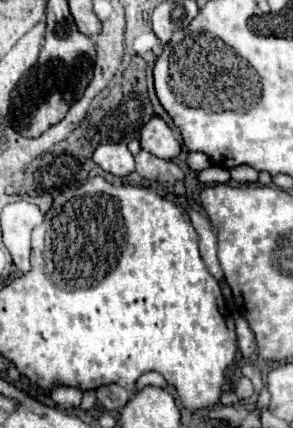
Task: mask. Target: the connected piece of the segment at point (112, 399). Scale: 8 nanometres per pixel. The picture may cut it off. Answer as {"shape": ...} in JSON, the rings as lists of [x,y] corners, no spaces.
{"shape":[[[108,384],[108,386],[100,386],[96,390],[98,402],[106,408],[106,410],[122,410],[126,406],[126,402],[130,400],[130,394],[118,386],[118,384]]]}

